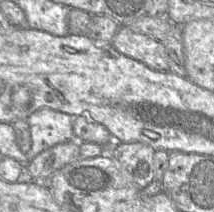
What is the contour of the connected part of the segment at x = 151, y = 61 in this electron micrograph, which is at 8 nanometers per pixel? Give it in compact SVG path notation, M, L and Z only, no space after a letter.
M120 26L112 46L121 54L142 62L157 71L169 71L167 55L161 41Z

